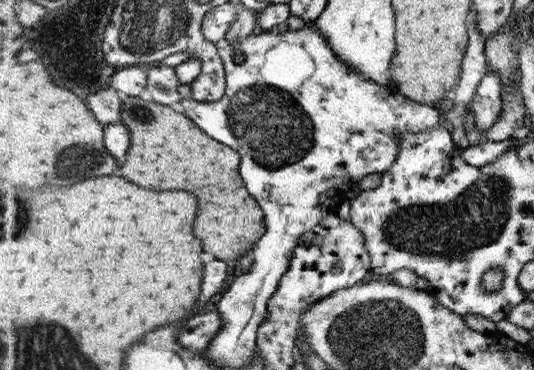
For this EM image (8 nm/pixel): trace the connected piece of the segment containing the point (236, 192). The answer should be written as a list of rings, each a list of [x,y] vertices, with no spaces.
[[[125,97],[122,122],[128,122],[134,140],[130,158],[124,166],[124,176],[132,178],[132,182],[140,186],[148,186],[150,190],[188,190],[198,194],[198,198],[202,200],[200,204],[202,216],[200,222],[196,222],[196,234],[204,238],[206,250],[216,254],[216,258],[242,262],[246,255],[252,253],[252,245],[265,234],[266,224],[262,208],[256,204],[256,200],[246,188],[246,182],[240,176],[242,154],[206,134],[180,107],[166,105],[156,100],[148,102],[140,97]]]

